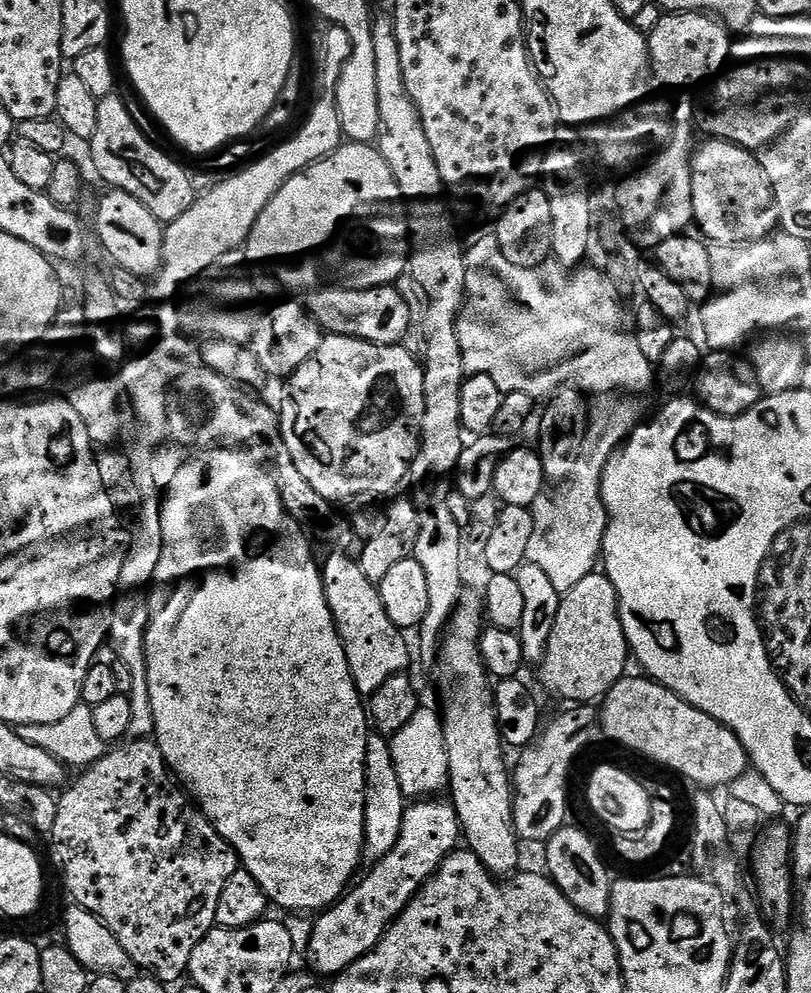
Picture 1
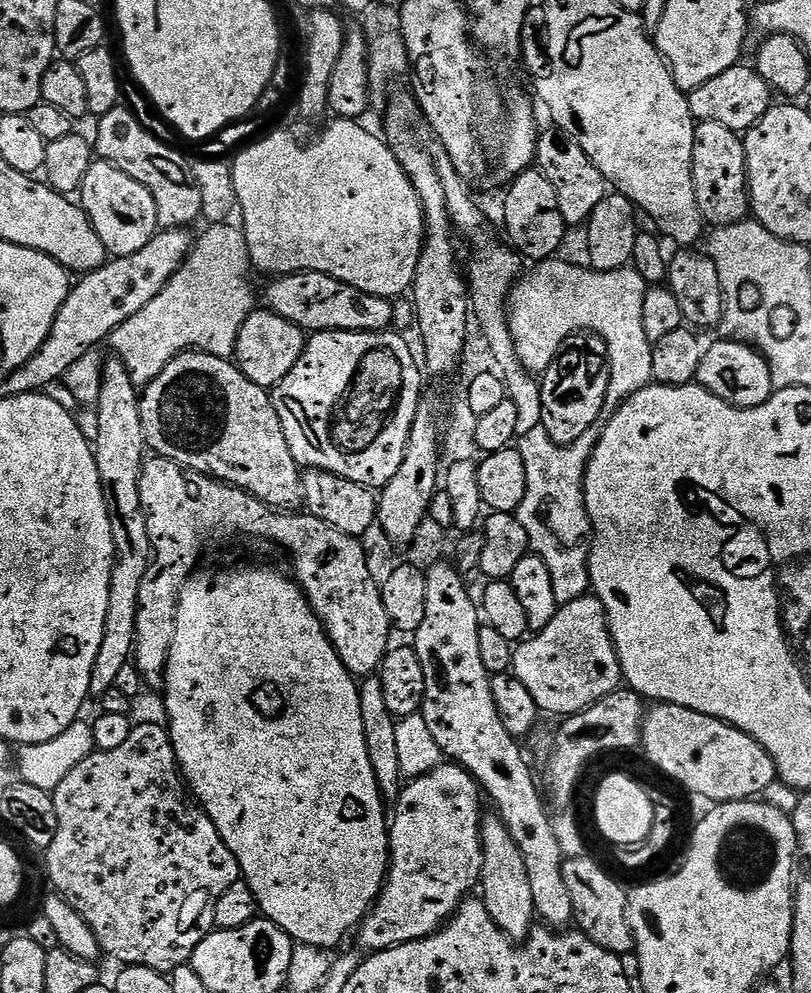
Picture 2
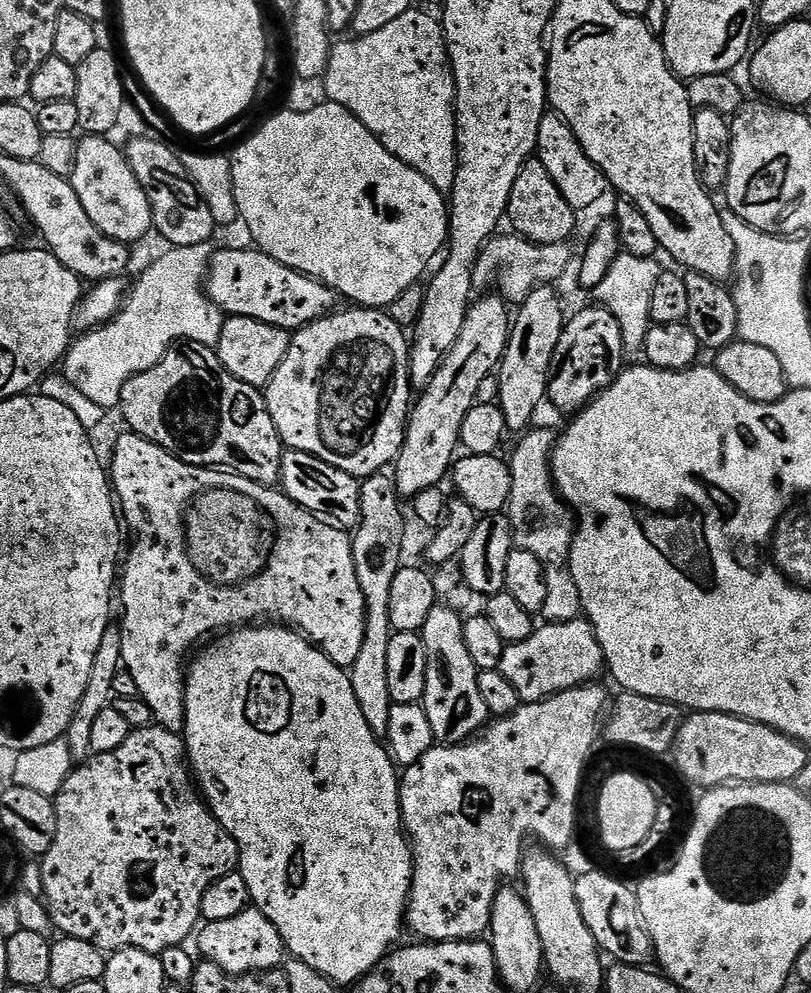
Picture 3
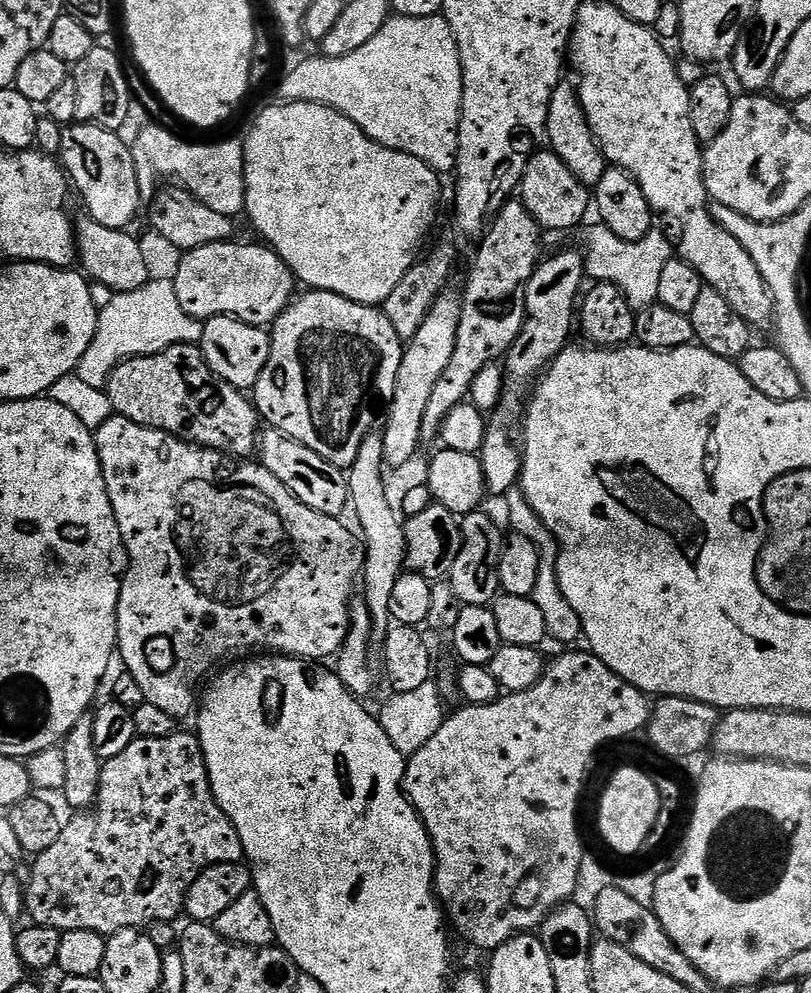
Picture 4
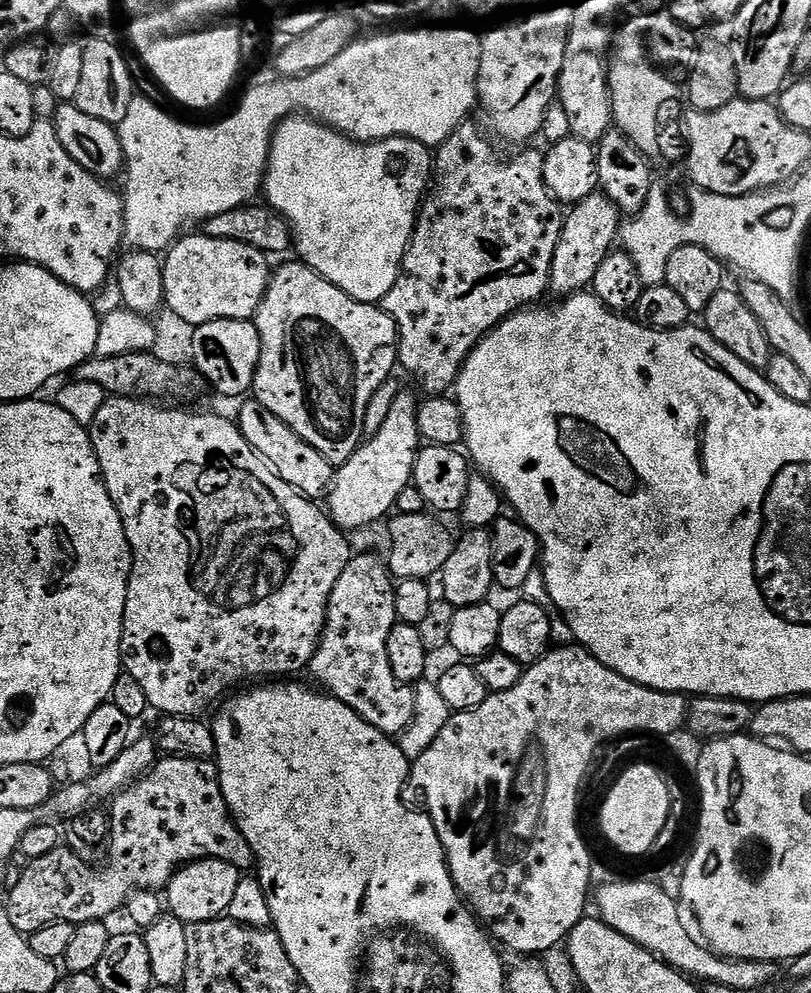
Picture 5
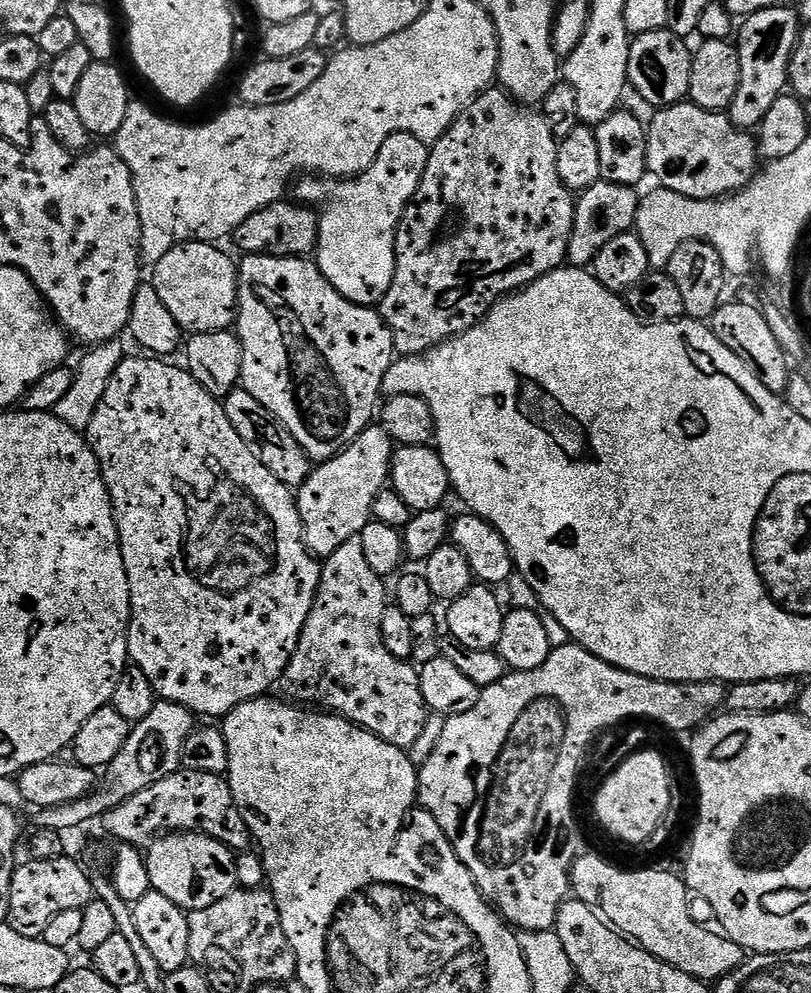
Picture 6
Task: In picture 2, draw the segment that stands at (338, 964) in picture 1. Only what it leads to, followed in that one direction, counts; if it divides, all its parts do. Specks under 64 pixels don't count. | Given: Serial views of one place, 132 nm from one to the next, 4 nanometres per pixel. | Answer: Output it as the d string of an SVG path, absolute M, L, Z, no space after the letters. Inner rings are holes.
M441 762L434 770L411 777L401 787L400 798L394 804L396 813L390 816L388 878L379 898L358 925L361 949L381 952L395 944L431 936L464 903L471 893L468 891L479 885L480 800L480 785L455 762Z

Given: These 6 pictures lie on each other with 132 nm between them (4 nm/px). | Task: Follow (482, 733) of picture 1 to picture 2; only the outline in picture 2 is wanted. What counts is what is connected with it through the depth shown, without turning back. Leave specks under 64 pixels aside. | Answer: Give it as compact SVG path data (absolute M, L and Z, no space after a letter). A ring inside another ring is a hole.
M495 814L483 817L480 825L480 845L482 846L482 870L478 885L479 895L496 925L513 942L522 942L537 919L534 897L530 891L530 877L527 876L526 866L522 863L522 850L518 850L518 842L510 838L510 830L506 830L500 817Z

